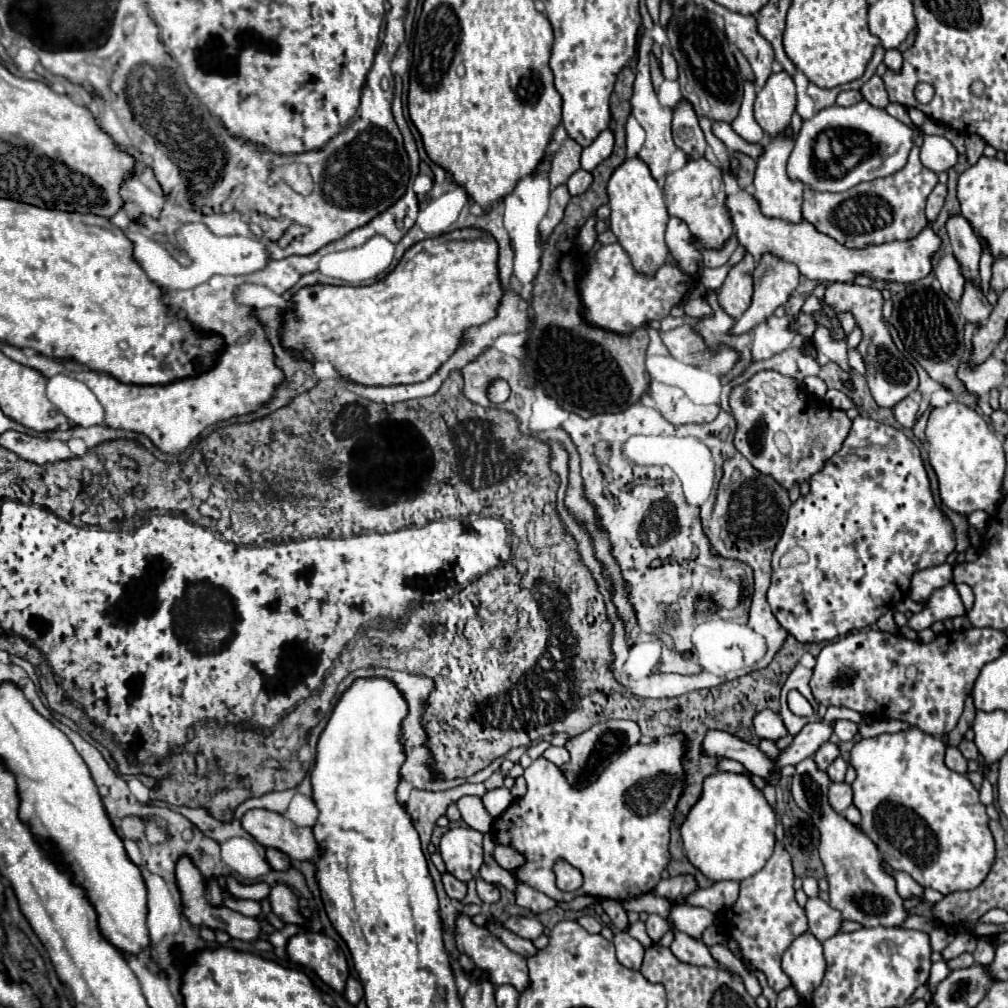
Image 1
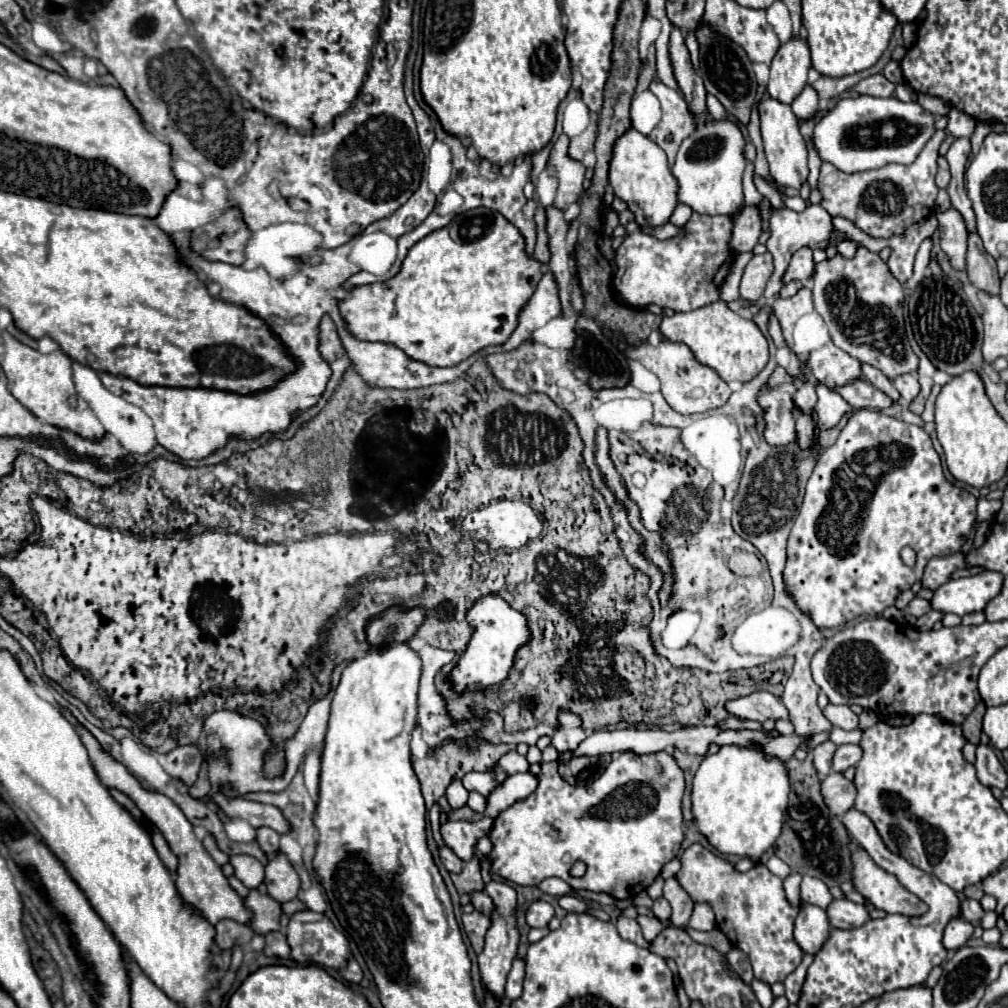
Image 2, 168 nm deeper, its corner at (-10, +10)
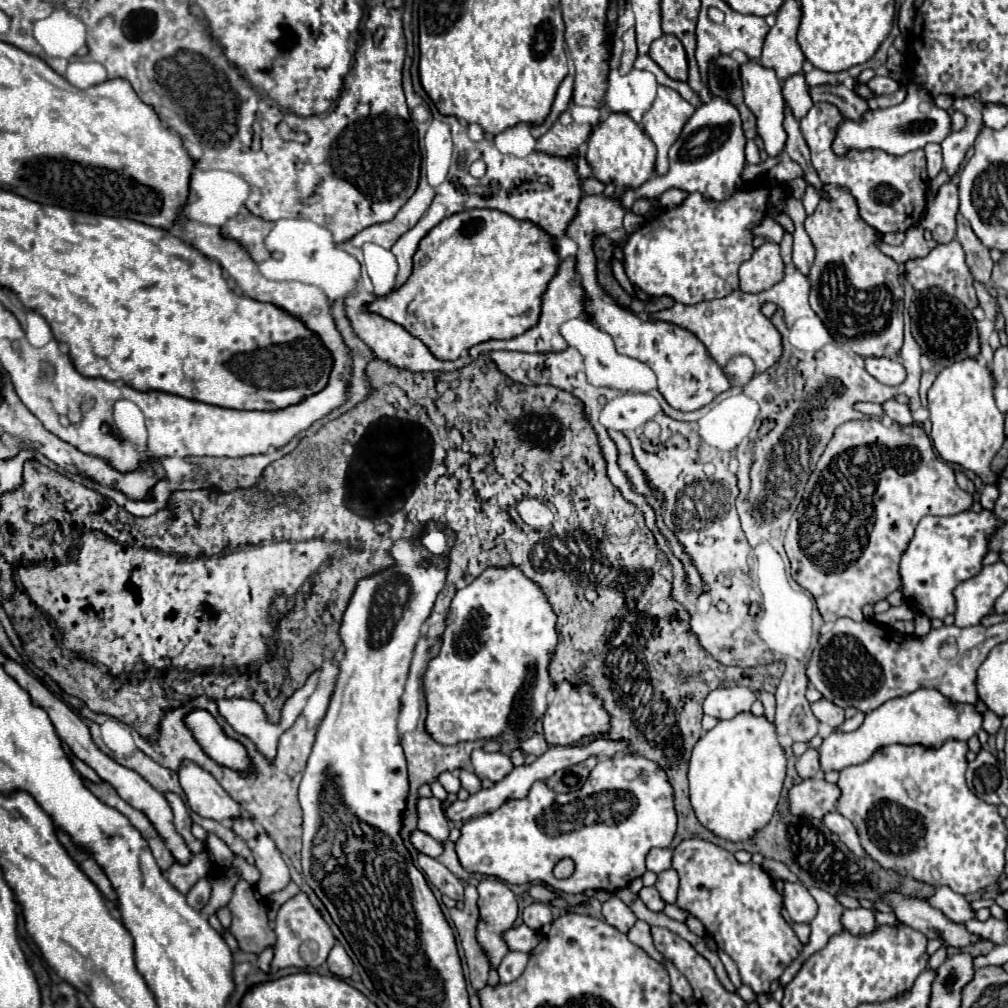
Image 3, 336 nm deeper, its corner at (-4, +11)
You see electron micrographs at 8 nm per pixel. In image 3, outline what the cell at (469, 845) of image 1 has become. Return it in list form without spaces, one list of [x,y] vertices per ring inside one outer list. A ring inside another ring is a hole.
[[[420,798],[418,816],[420,816],[418,828],[422,832],[432,836],[440,844],[444,844],[448,840],[450,826],[446,822],[446,816],[444,816],[444,812],[440,808],[440,800],[438,798]]]

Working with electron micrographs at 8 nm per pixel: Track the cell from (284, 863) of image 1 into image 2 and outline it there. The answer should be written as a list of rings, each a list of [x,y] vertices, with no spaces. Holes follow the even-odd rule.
[[[258,827],[256,829],[256,843],[266,853],[266,857],[270,857],[278,851],[278,833],[270,827]]]

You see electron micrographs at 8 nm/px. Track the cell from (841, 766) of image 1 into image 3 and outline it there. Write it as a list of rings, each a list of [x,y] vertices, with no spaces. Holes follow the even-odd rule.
[[[916,690],[908,696],[894,698],[884,706],[876,708],[874,712],[866,714],[864,724],[854,732],[832,732],[824,738],[820,746],[820,764],[824,772],[830,770],[844,770],[852,764],[866,762],[876,748],[886,746],[888,742],[920,742],[924,746],[940,746],[948,738],[968,740],[982,728],[982,716],[974,712],[974,706],[960,706],[948,702],[938,690]]]

